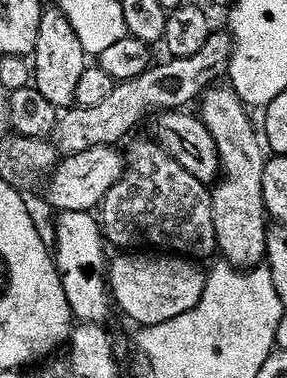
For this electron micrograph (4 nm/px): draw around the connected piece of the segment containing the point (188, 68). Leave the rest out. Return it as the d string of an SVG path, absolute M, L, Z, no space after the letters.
M195 52L187 57L170 57L167 62L157 66L150 65L143 73L131 79L118 81L112 85L110 93L102 102L89 106L76 105L68 109L56 119L49 139L56 153L64 158L87 151L89 147L116 145L141 118L151 113L154 115L164 110L186 107L187 102L193 102L203 90L214 83L215 78L203 74L199 67L199 61L204 58L204 52Z

